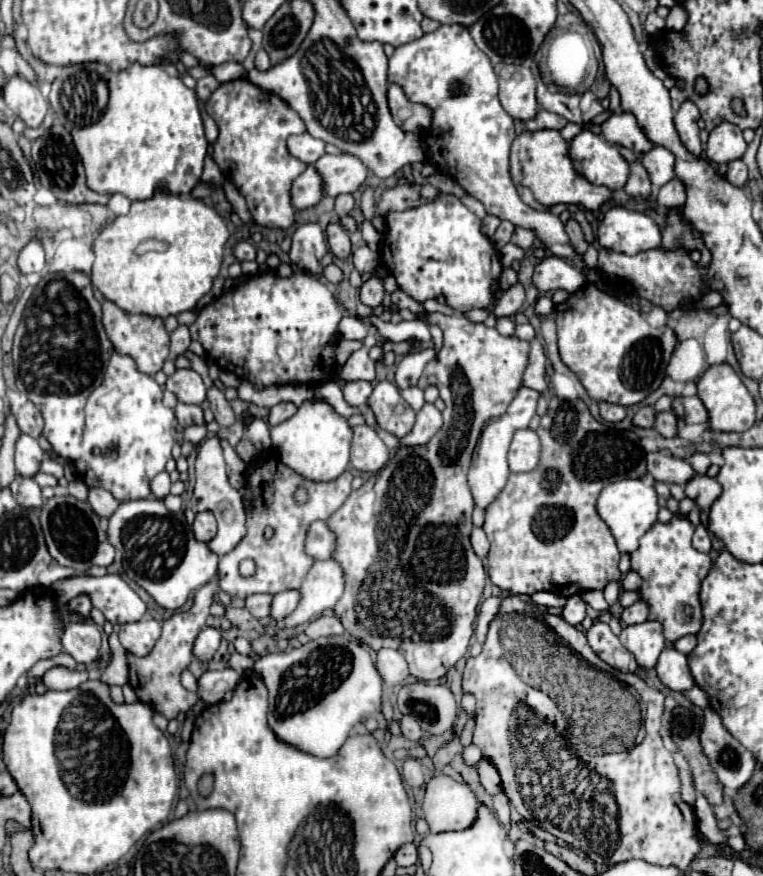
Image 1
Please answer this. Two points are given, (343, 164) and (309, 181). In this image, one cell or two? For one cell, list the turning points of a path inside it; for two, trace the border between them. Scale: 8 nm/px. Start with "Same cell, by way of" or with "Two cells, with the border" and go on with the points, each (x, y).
Two cells, with the border (315, 164), (317, 171), (320, 173), (320, 176), (323, 178), (324, 181), (325, 196)

